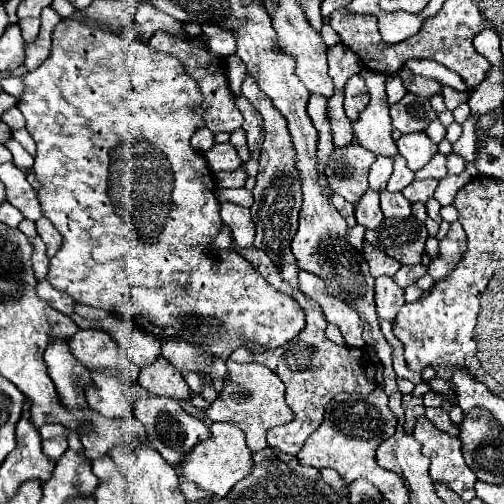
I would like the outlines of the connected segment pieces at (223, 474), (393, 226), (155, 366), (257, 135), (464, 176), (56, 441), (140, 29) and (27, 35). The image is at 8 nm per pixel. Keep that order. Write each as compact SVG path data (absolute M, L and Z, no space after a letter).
M214 422L210 426L210 432L212 432L212 436L208 440L200 442L184 458L184 462L180 466L180 476L184 480L196 482L200 488L204 488L208 492L214 492L218 498L222 498L232 490L232 486L236 482L240 482L242 478L246 478L250 474L250 470L254 466L254 460L252 460L250 448L246 446L244 432L238 426L224 424L224 422Z
M384 218L374 230L364 232L364 240L402 264L420 264L428 238L424 222L410 218Z
M158 358L150 366L140 370L138 384L154 396L168 396L174 400L190 400L192 390L184 382L182 374L164 358Z
M238 96L236 98L236 108L242 112L244 116L244 132L246 132L246 138L248 138L248 148L252 152L252 158L250 162L244 166L246 172L250 176L256 176L256 168L258 168L258 156L260 156L260 146L264 140L263 120L262 116L254 110L254 106L250 106L250 102L246 102L246 98Z
M474 162L466 164L464 172L458 174L458 176L446 176L440 180L436 192L434 192L434 198L436 198L441 205L449 205L452 203L452 198L456 196L456 192L468 184L472 178L476 178L476 167Z
M50 438L50 440L42 442L42 448L44 448L46 456L50 456L52 460L58 460L66 452L68 440L66 438Z
M148 2L138 6L138 12L134 16L134 22L130 26L130 30L136 34L138 40L148 42L152 38L154 32L164 30L164 32L180 32L180 22L174 20L168 14L162 14L160 10L156 10L154 6L150 6Z
M28 17L20 19L18 26L22 30L22 36L26 43L32 43L36 40L40 30L40 18Z

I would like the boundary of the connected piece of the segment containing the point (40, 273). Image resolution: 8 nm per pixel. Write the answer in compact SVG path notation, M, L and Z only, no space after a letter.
M34 236L34 238L28 238L28 242L32 242L32 270L36 274L38 280L46 278L46 272L48 272L48 256L46 256L46 246L44 242L40 240L40 236Z

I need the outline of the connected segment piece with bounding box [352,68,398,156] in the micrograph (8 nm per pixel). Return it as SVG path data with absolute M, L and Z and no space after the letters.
M366 68L360 72L360 76L366 80L366 86L370 90L370 104L360 112L358 120L352 122L354 136L358 144L374 152L376 156L396 156L398 148L392 138L392 120L388 114L384 90L386 76Z

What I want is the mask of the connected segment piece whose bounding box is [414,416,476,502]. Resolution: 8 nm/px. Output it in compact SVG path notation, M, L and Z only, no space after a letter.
M418 418L414 428L414 438L422 444L422 454L430 458L430 478L432 482L446 484L464 502L470 502L474 492L474 472L466 466L460 440L438 430L428 418Z

